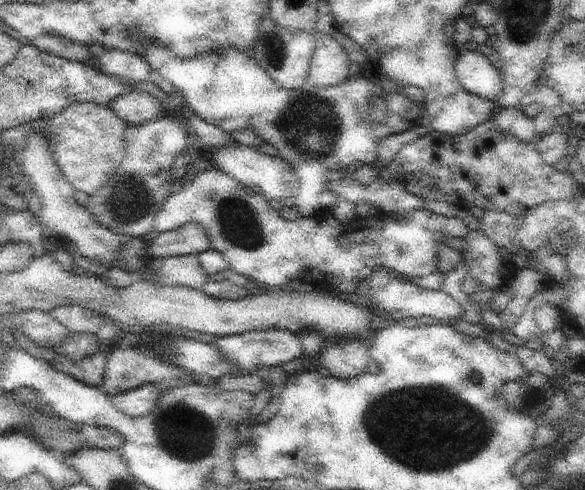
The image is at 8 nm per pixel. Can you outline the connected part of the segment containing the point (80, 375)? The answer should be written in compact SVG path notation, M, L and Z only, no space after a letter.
M102 346L99 352L84 358L84 360L80 362L76 362L76 364L72 364L72 362L64 362L61 370L66 372L71 378L74 378L74 380L82 382L82 384L100 388L104 382L104 374L108 358L108 352L104 352L104 349L110 352L110 347Z

